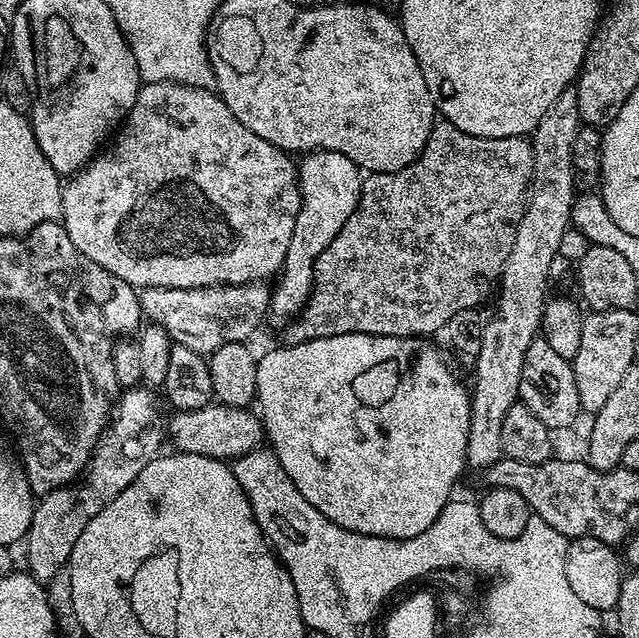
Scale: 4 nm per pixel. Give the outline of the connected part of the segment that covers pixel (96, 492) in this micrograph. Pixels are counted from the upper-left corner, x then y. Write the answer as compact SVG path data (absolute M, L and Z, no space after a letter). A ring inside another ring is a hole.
M157 325L146 327L142 334L137 340L140 384L120 393L115 415L93 451L93 457L86 464L85 471L73 483L51 490L34 503L31 526L25 535L23 547L29 559L27 571L37 580L50 582L60 572L62 575L71 558L71 550L75 550L75 542L79 542L79 534L87 530L87 522L91 522L91 518L95 518L103 506L119 498L119 494L123 494L123 490L127 490L127 486L131 486L131 482L135 482L135 478L139 478L143 469L156 460L162 451L163 428L157 425L157 404L152 388L160 389L165 383L173 343L167 332Z

